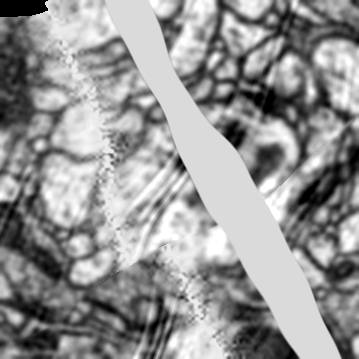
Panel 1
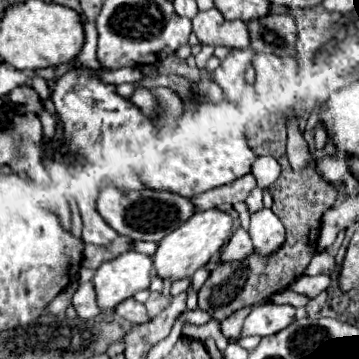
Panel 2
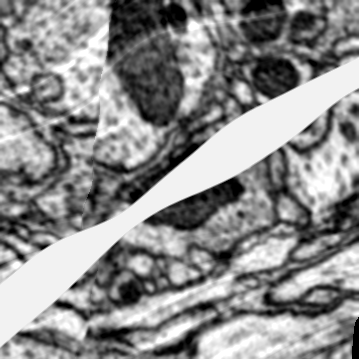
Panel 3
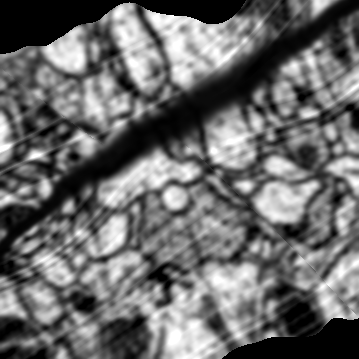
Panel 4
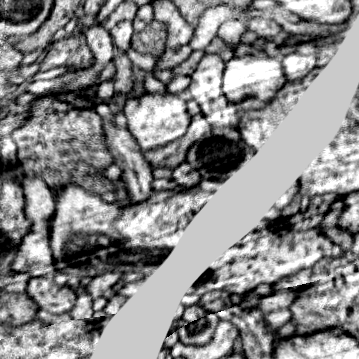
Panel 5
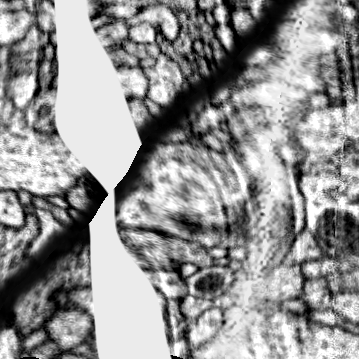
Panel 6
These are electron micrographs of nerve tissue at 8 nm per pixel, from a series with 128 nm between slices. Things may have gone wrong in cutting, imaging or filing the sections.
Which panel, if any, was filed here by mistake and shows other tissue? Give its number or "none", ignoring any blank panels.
3

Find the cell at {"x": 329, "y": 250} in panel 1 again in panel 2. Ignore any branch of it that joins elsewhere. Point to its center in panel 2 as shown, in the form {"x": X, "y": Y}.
{"x": 229, "y": 74}

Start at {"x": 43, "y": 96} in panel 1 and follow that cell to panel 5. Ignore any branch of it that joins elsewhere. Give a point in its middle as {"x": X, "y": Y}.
{"x": 297, "y": 66}

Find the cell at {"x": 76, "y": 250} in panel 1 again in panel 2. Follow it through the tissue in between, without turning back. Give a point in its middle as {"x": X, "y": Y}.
{"x": 239, "y": 245}

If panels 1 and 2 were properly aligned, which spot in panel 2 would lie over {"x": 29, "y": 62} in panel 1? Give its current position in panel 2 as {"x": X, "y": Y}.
{"x": 48, "y": 318}

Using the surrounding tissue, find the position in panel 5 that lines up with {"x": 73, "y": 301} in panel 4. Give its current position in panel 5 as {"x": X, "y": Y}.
{"x": 16, "y": 289}

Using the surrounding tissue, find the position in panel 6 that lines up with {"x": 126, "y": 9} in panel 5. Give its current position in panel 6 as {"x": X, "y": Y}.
{"x": 236, "y": 8}

